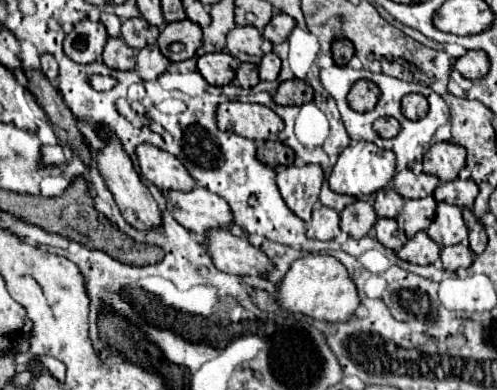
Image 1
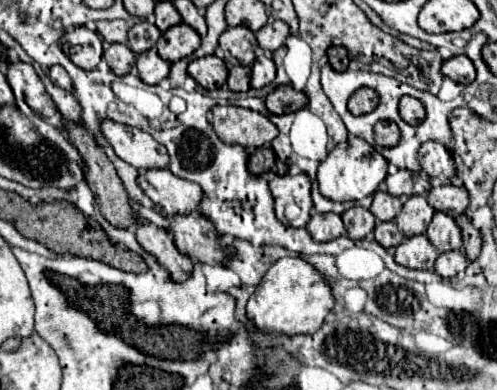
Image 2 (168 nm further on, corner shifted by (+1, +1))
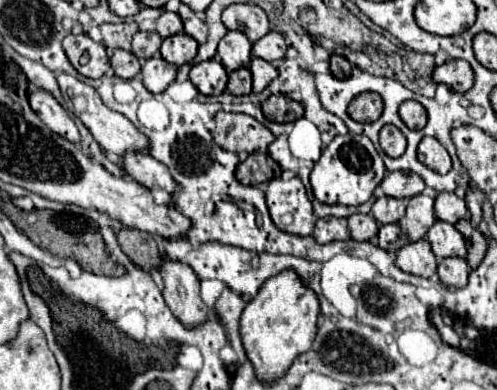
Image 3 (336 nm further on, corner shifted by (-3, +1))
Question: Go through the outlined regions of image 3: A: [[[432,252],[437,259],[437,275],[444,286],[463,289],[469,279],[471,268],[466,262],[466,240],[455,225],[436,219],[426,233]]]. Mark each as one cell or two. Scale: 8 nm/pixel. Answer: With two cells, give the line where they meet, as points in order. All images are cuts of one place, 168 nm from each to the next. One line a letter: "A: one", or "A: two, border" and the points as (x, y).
A: two, border (464, 258), (450, 256), (437, 261)

